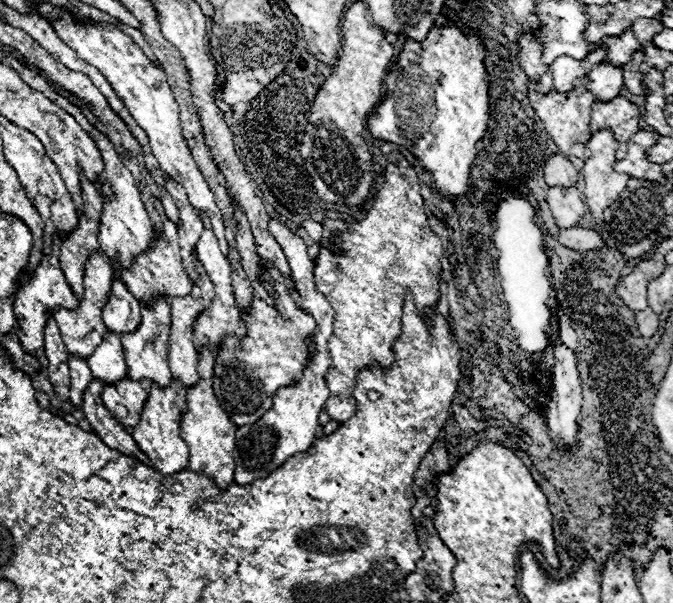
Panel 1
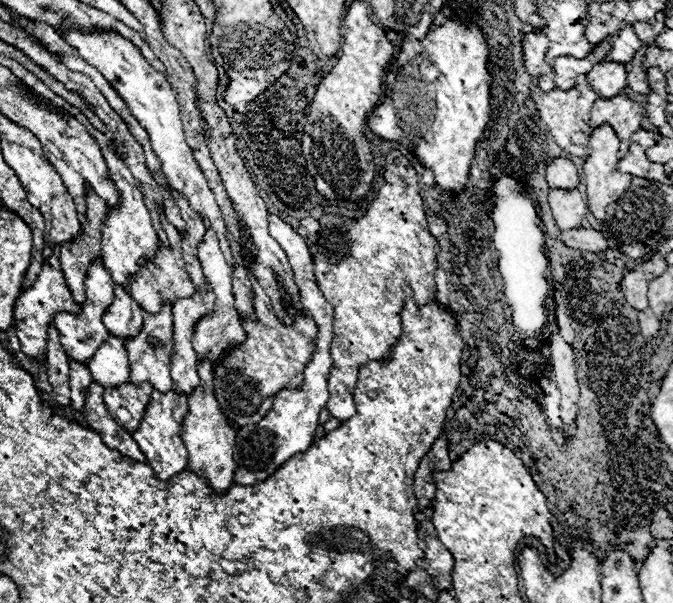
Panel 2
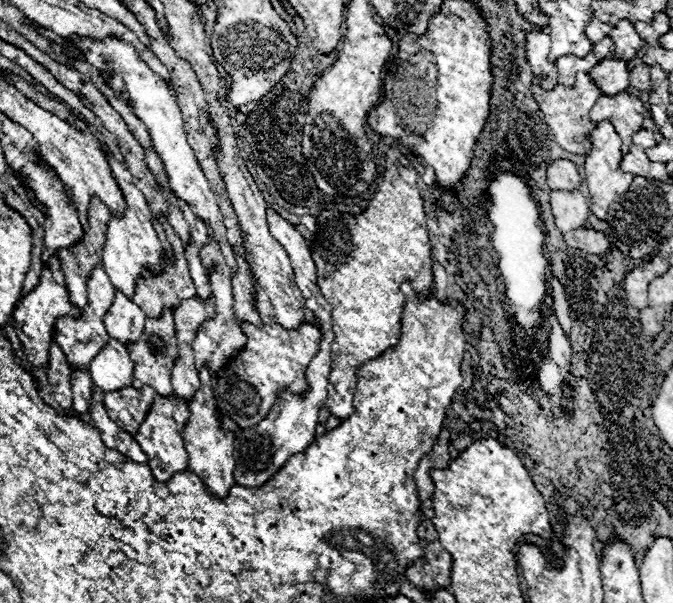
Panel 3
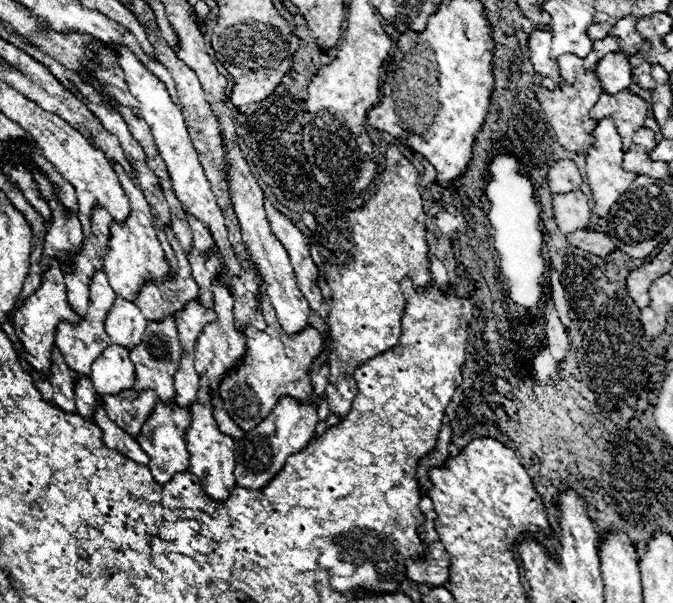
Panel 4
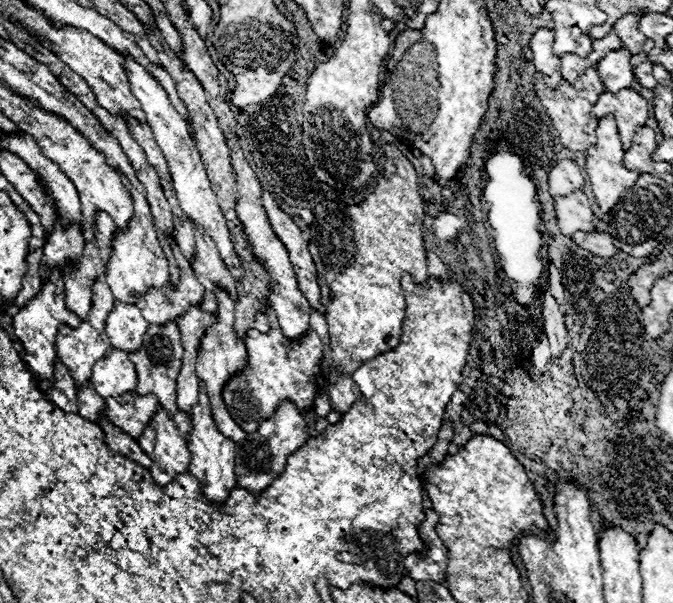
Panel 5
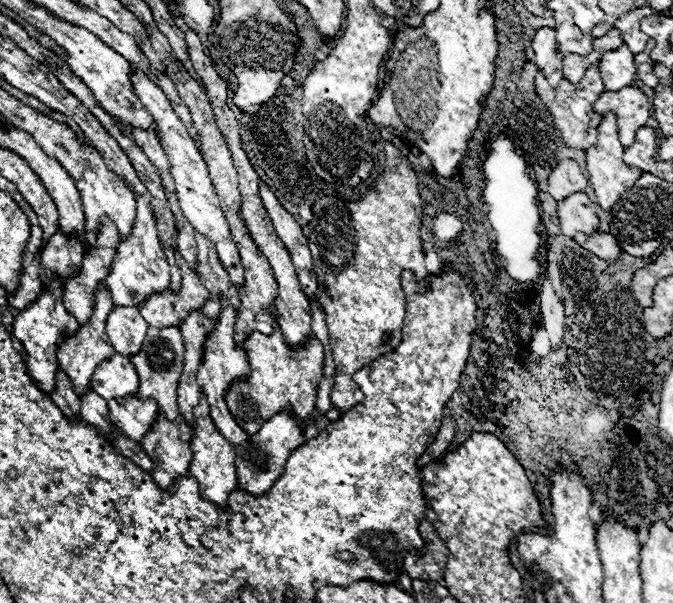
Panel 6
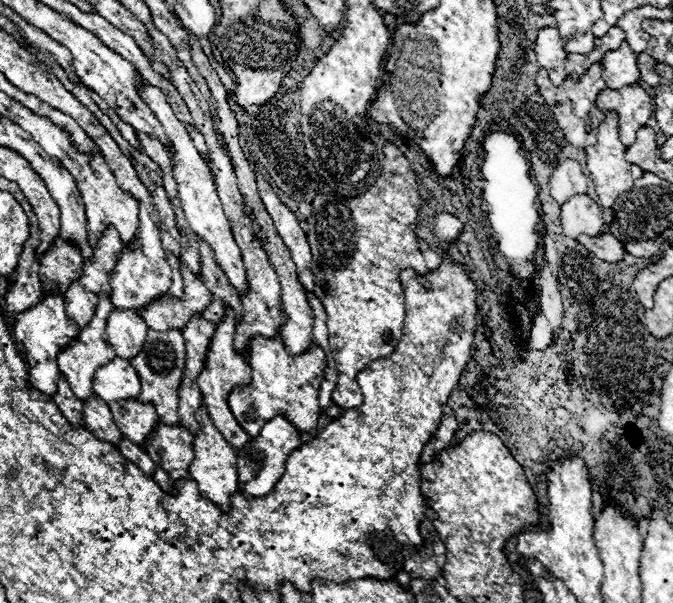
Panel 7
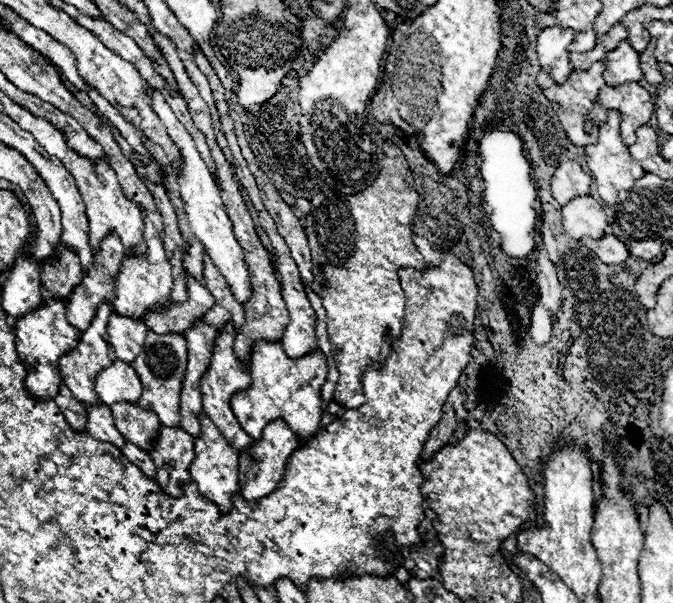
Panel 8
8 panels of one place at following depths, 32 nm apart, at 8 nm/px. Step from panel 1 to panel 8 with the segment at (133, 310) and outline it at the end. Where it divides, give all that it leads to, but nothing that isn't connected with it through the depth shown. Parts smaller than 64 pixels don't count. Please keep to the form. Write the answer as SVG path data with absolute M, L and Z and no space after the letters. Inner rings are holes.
M112 312L108 318L106 332L108 332L108 342L116 352L116 358L124 362L132 362L142 352L142 344L148 328L142 320Z

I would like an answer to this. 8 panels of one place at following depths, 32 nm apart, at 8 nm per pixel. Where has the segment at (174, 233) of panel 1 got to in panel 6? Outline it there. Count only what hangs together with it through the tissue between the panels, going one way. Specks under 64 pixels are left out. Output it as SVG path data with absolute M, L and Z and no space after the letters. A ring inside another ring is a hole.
M176 252L176 262L180 264L180 272L182 272L182 286L180 292L172 292L170 288L156 292L152 296L148 296L144 302L140 302L140 312L142 318L156 328L164 328L164 326L178 326L182 318L186 318L190 314L190 310L194 308L202 308L202 304L206 302L206 288L200 284L200 280L196 278L194 270L190 270L190 266L186 264L186 260Z

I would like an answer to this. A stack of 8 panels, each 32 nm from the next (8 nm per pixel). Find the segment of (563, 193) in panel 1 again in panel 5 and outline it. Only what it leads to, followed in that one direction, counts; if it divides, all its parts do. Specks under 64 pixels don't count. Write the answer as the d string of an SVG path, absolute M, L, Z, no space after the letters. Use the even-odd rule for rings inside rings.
M582 190L554 198L556 222L564 236L572 236L578 230L594 232L594 210Z

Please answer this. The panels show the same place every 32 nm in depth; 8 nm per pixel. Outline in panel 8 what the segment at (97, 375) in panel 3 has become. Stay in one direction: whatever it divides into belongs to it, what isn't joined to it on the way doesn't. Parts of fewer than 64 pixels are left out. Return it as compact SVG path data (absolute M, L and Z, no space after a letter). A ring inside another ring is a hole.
M116 360L112 362L112 366L100 370L94 390L98 398L110 406L112 402L138 402L142 394L142 384L130 364Z

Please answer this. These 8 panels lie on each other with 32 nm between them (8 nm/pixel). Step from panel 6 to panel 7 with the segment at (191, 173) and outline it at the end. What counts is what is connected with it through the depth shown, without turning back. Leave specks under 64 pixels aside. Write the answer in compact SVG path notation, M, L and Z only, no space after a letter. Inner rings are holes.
M142 78L142 82L144 84L138 86L138 92L140 92L142 100L148 104L148 108L152 110L152 114L162 124L164 134L166 134L170 146L172 146L172 164L174 164L172 170L174 170L174 180L178 184L178 198L180 198L184 216L186 216L192 232L202 236L212 246L212 250L216 254L216 262L220 262L220 268L224 270L228 280L232 280L232 286L236 286L236 290L242 294L246 290L246 268L244 268L244 262L242 262L240 248L234 242L230 222L228 222L228 218L226 218L226 214L222 210L220 198L216 194L216 186L214 186L214 180L210 176L210 168L204 162L204 158L200 156L200 152L194 148L190 134L186 132L184 124L176 118L176 114L170 108L164 92L160 88L152 86L150 82L146 82L144 78Z

